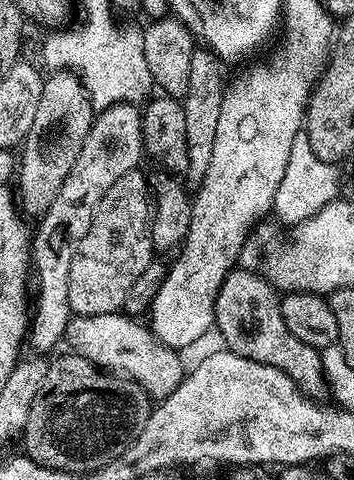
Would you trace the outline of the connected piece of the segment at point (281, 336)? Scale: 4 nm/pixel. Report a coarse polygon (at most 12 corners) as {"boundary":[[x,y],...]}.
{"boundary":[[237,267],[216,300],[227,352],[327,398],[321,350],[290,335],[281,294]]}

